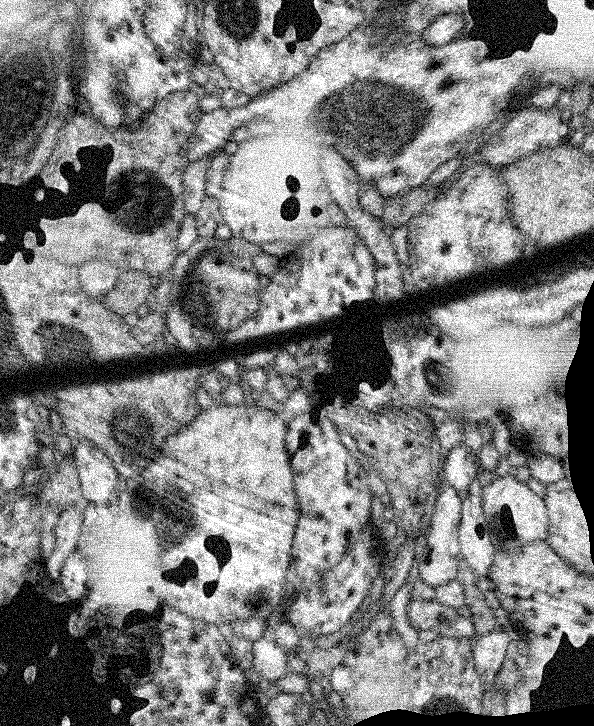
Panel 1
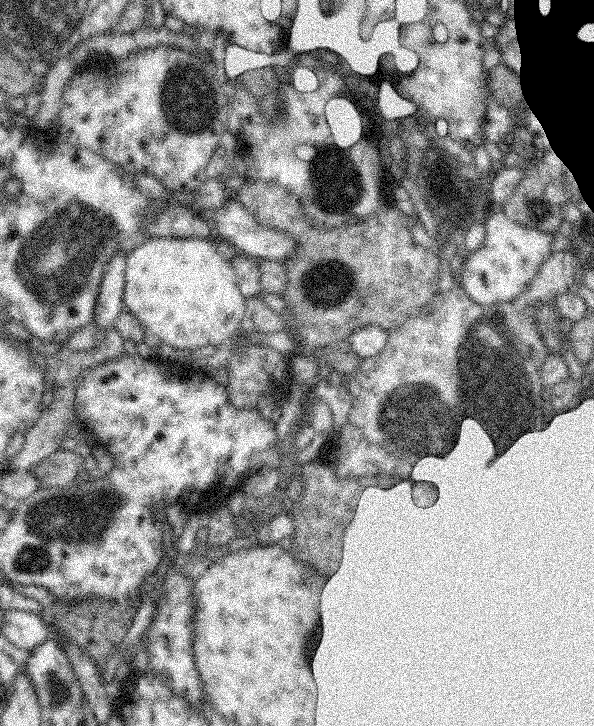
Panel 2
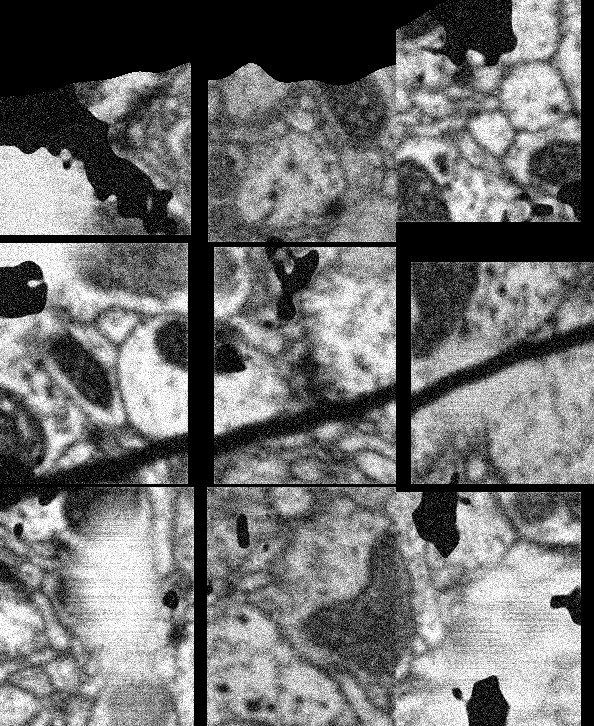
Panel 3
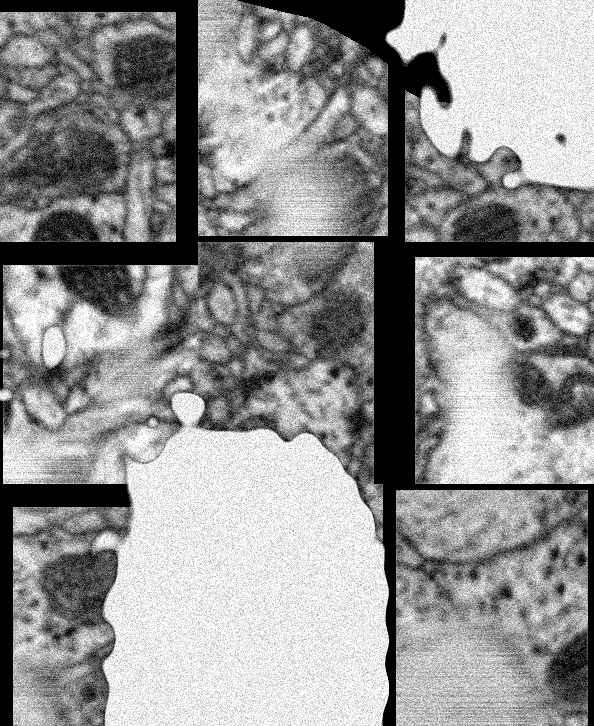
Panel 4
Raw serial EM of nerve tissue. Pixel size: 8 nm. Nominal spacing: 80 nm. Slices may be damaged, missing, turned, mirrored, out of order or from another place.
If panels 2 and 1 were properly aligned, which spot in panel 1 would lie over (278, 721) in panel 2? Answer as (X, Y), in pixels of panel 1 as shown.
(231, 589)

